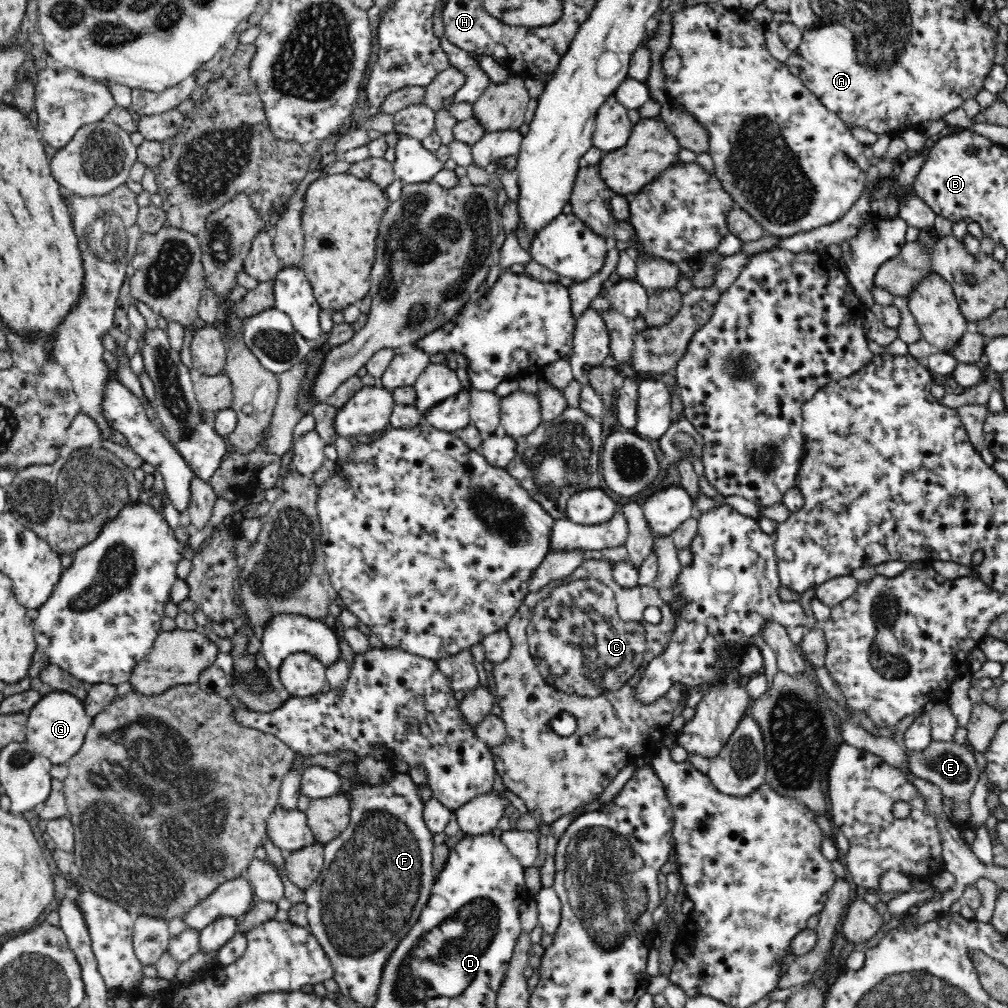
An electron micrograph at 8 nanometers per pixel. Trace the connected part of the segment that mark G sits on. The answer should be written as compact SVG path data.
M53 690L42 696L30 709L25 740L34 750L50 759L53 765L64 764L80 750L92 721L92 717L86 714L80 697L72 693Z

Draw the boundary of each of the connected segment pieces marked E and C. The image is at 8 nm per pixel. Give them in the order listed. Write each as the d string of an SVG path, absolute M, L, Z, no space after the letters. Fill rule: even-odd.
M933 740L923 751L905 751L905 760L909 772L922 780L935 784L943 794L952 801L952 817L955 823L966 823L970 826L970 807L968 800L978 782L980 770L976 765L973 750L954 741L940 742Z
M589 559L582 562L579 572L576 577L569 580L552 580L548 582L544 588L538 590L538 592L528 592L522 604L518 607L518 612L514 613L510 622L506 625L505 630L512 639L512 646L510 656L494 667L493 676L496 683L497 695L495 696L495 704L498 704L501 708L501 719L506 725L506 739L502 744L491 747L492 756L495 762L497 773L502 778L502 784L504 784L507 790L516 794L524 800L529 813L535 818L535 820L544 824L552 824L558 818L574 812L576 808L580 808L582 804L588 804L592 800L596 800L604 789L612 784L612 780L616 778L616 775L624 766L630 766L634 764L638 757L654 756L662 746L664 746L664 739L668 734L668 724L674 718L672 712L676 710L676 706L681 702L682 688L680 684L674 685L668 692L668 694L654 700L654 704L642 704L637 702L634 695L634 688L642 678L646 666L651 660L654 660L656 656L664 653L666 646L670 644L672 640L672 630L674 630L674 613L669 607L669 603L666 596L660 593L653 585L641 586L636 584L634 588L622 588L619 584L616 584L613 578L612 566L609 562L601 559ZM649 606L656 606L659 608L662 614L661 621L658 624L651 624L644 620L644 610ZM562 712L568 712L570 716L574 716L577 722L576 730L570 736L566 738L556 734L552 729L553 718L556 718Z

